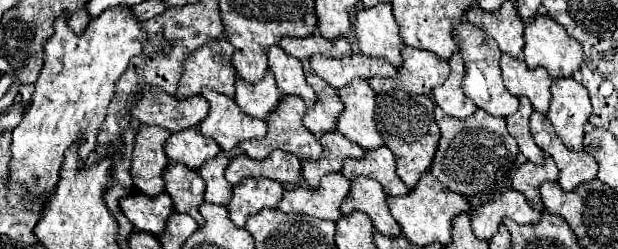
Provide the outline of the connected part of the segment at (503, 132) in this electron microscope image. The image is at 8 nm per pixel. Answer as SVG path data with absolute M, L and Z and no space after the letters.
M435 106L435 122L441 128L441 140L433 158L431 174L441 180L443 186L473 198L487 196L509 180L511 172L517 166L515 162L519 156L519 148L515 138L505 128L505 118L491 116L485 110L477 110L473 116L459 120L447 116L439 106Z

